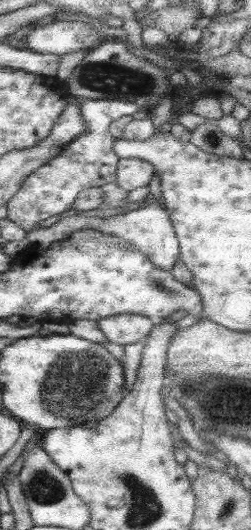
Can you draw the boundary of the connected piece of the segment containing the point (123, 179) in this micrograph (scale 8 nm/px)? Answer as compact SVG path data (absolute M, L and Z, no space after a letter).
M141 158L118 159L115 170L115 186L129 191L147 186L152 178L153 166Z

